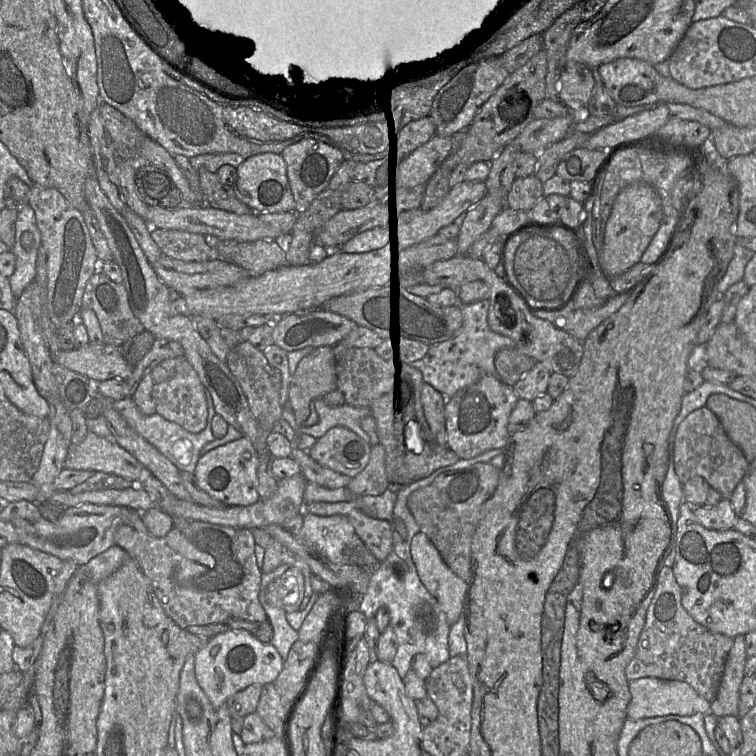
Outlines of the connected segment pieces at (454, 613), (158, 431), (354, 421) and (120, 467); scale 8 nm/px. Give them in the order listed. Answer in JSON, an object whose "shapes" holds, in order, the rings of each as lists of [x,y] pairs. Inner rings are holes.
{"shapes":[[[[422,532],[417,533],[412,538],[410,551],[417,574],[422,584],[436,599],[439,607],[446,616],[447,623],[450,626],[455,624],[459,620],[460,616],[464,614],[469,582],[466,582],[458,577],[447,566],[439,551]]],[[[206,396],[206,398],[208,403],[208,421],[206,428],[200,433],[190,433],[178,424],[164,419],[157,413],[150,416],[142,414],[132,397],[113,402],[113,406],[132,429],[159,450],[159,452],[168,458],[180,471],[194,474],[200,457],[204,455],[202,454],[202,449],[205,445],[216,439],[212,433],[212,419],[216,415],[214,403],[211,396]]],[[[322,398],[314,400],[313,405],[318,414],[318,422],[314,425],[302,426],[299,423],[291,422],[286,413],[282,413],[282,419],[286,420],[296,433],[308,434],[316,439],[335,426],[345,427],[363,440],[367,438],[366,433],[360,427],[360,420],[371,415],[369,407],[352,407],[345,403],[340,406],[330,407],[326,405]]],[[[91,431],[81,443],[70,445],[64,466],[114,474],[132,482],[139,482],[142,471],[148,470],[113,439],[100,437]]]]}

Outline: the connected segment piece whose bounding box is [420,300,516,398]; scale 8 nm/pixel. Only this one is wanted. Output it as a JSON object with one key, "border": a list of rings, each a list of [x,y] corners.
{"border":[[[489,301],[463,304],[463,325],[456,335],[443,343],[429,348],[430,360],[420,370],[424,385],[434,388],[446,398],[478,381],[483,375],[496,375],[495,355],[503,348],[516,347],[515,342],[492,331],[488,325]]]}

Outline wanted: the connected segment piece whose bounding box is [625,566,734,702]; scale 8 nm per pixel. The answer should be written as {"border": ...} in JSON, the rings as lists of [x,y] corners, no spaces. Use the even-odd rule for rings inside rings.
{"border":[[[663,566],[647,610],[636,653],[625,674],[629,681],[646,677],[683,681],[701,697],[713,702],[733,641],[728,636],[711,632],[690,616],[682,605],[682,589],[672,567]]]}

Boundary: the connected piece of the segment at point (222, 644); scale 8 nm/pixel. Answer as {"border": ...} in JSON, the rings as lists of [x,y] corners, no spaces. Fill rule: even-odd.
{"border":[[[227,629],[211,639],[194,655],[195,674],[212,706],[219,708],[237,692],[250,685],[273,684],[283,669],[284,660],[271,643],[263,643],[249,631]]]}

